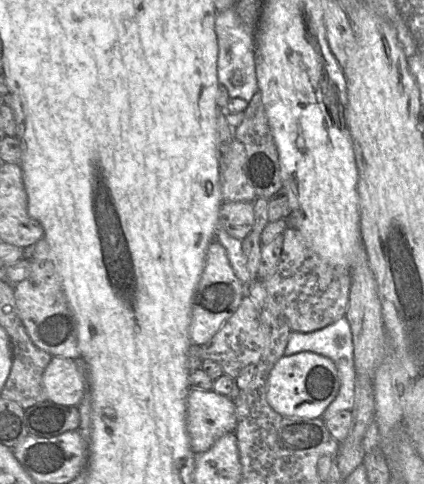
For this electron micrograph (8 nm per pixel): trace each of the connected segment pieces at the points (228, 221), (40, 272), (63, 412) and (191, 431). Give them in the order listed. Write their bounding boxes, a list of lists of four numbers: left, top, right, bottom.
[[218,202,254,241],[13,238,81,361],[24,400,81,438],[187,389,236,453]]

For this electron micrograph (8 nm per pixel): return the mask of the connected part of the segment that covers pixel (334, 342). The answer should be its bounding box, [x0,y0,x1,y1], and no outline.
[284,318,357,421]

